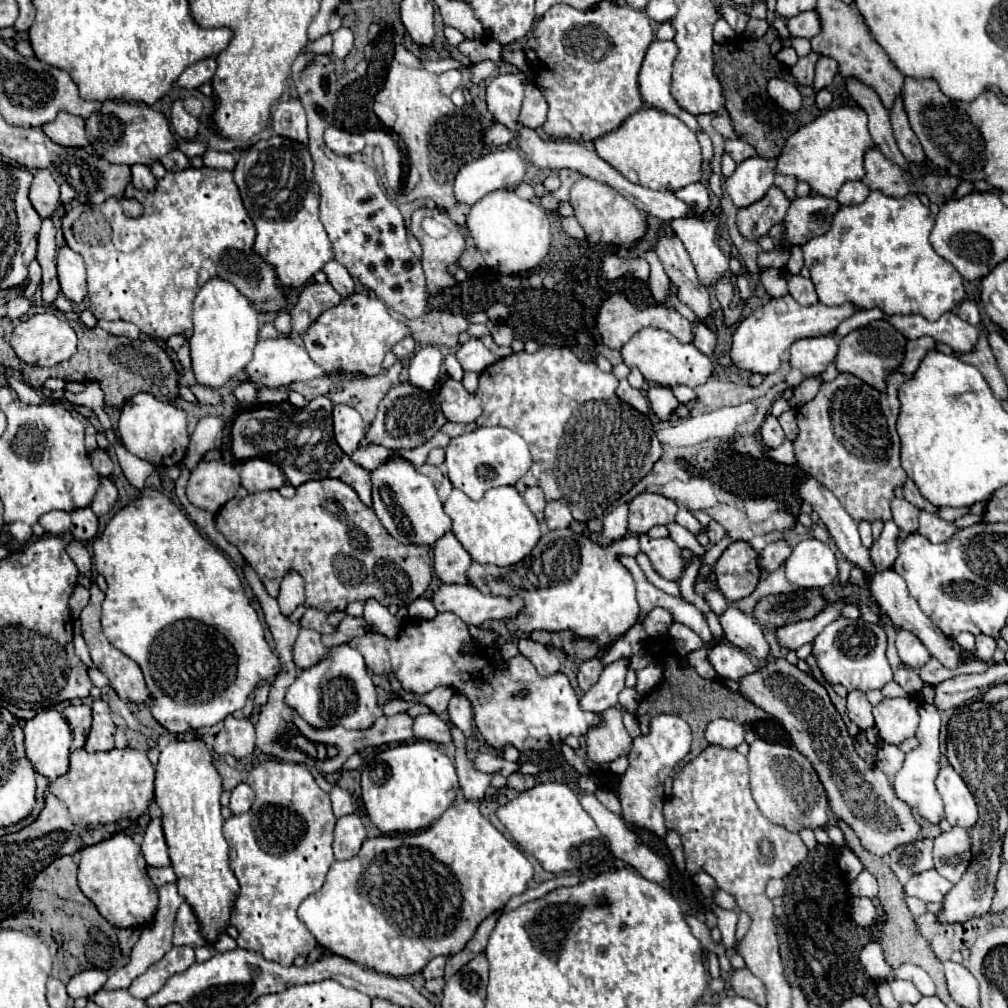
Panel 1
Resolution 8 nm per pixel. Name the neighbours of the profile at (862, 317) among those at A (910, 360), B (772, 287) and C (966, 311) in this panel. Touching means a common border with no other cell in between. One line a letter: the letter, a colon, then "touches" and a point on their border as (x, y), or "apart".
A: apart
B: apart
C: apart

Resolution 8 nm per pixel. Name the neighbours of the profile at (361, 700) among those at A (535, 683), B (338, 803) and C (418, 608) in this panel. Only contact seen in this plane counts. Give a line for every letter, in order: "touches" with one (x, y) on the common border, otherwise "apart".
A: touches (360, 653)
B: apart
C: apart

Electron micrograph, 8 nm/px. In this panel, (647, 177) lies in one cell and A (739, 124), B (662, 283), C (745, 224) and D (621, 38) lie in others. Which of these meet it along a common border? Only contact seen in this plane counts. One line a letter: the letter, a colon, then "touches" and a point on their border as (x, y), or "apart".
A: apart
B: apart
C: apart
D: touches (619, 125)

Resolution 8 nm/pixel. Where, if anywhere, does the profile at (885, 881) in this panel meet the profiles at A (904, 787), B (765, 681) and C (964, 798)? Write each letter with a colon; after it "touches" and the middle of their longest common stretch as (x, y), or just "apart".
A: apart
B: touches (871, 851)
C: apart

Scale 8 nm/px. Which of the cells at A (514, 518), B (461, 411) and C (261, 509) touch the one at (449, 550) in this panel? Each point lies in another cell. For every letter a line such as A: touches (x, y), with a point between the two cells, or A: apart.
A: touches (463, 546)
B: apart
C: touches (431, 560)

